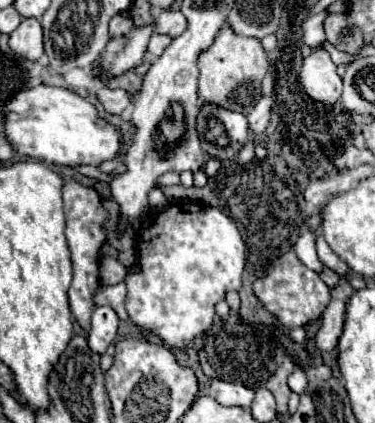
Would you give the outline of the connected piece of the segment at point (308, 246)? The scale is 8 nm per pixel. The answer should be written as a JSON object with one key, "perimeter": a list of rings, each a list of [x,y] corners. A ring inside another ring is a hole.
{"perimeter":[[[315,214],[313,218],[309,218],[307,224],[309,224],[309,228],[303,230],[303,234],[299,236],[299,240],[295,244],[295,252],[297,252],[297,256],[301,258],[301,262],[307,268],[311,268],[315,272],[321,272],[323,264],[317,258],[317,252],[315,252],[315,230],[319,228],[319,214]]]}

